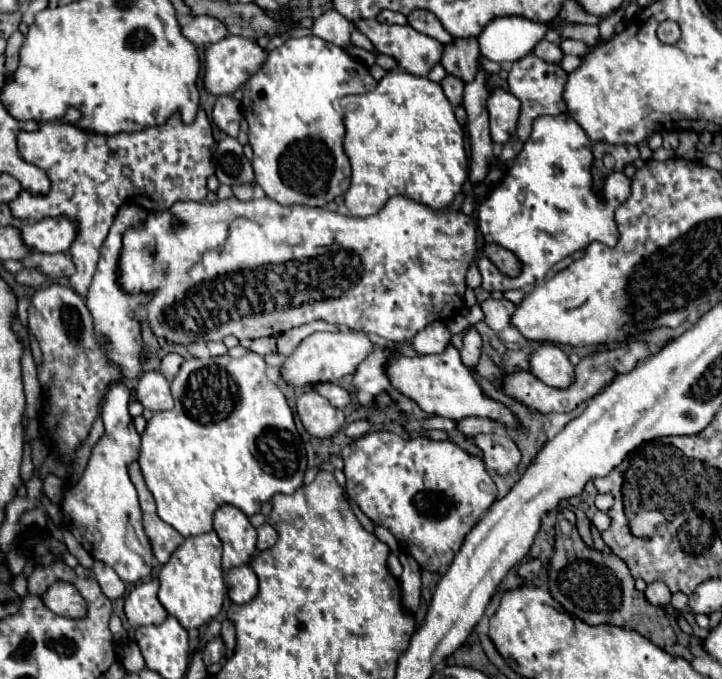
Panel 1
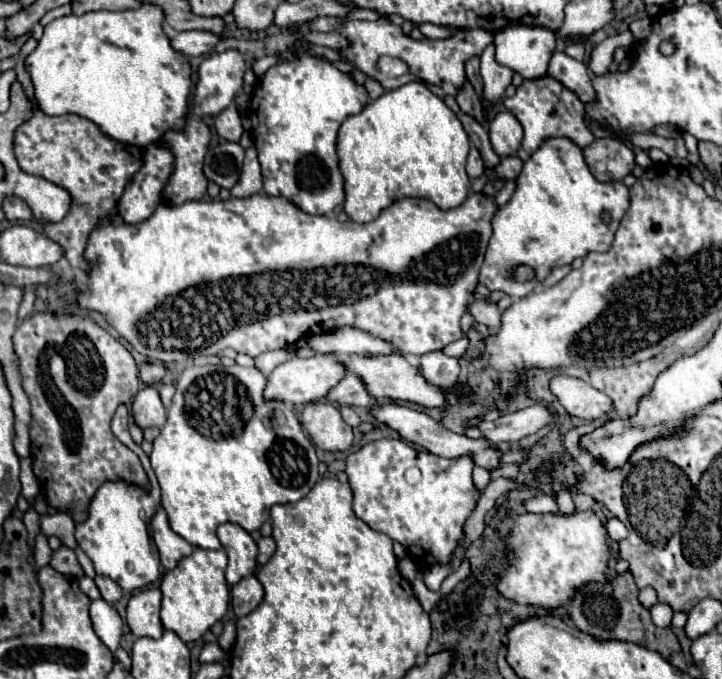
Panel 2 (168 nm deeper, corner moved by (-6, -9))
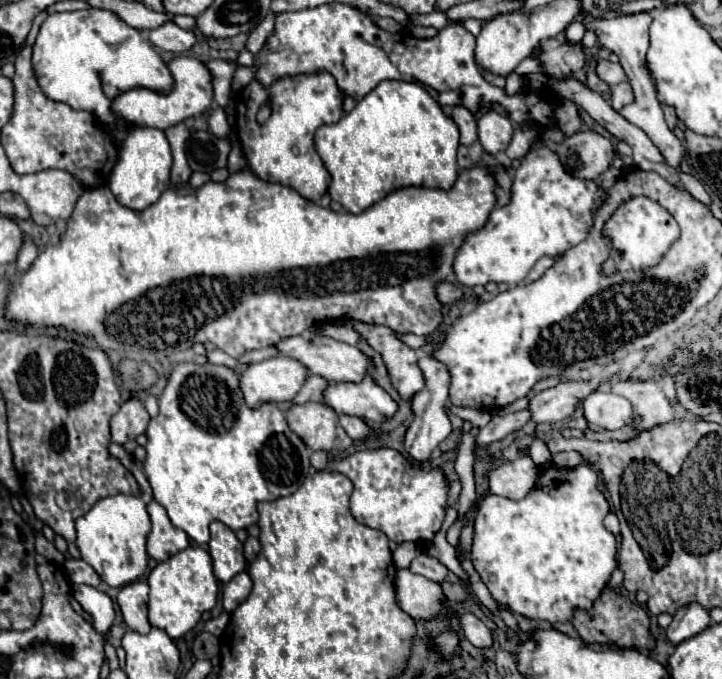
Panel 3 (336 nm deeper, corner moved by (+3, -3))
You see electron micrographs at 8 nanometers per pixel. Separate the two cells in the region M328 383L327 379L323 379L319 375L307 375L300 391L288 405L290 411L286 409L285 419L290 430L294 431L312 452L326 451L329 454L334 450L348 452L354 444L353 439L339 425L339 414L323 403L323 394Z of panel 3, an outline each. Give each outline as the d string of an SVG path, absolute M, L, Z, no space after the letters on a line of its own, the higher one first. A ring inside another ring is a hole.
M307 375L306 381L304 381L300 391L298 391L290 404L300 405L309 402L323 402L323 394L328 383L327 379L323 379L319 375Z
M309 402L288 405L285 419L304 444L312 452L339 450L348 452L354 441L339 425L339 414L323 402Z

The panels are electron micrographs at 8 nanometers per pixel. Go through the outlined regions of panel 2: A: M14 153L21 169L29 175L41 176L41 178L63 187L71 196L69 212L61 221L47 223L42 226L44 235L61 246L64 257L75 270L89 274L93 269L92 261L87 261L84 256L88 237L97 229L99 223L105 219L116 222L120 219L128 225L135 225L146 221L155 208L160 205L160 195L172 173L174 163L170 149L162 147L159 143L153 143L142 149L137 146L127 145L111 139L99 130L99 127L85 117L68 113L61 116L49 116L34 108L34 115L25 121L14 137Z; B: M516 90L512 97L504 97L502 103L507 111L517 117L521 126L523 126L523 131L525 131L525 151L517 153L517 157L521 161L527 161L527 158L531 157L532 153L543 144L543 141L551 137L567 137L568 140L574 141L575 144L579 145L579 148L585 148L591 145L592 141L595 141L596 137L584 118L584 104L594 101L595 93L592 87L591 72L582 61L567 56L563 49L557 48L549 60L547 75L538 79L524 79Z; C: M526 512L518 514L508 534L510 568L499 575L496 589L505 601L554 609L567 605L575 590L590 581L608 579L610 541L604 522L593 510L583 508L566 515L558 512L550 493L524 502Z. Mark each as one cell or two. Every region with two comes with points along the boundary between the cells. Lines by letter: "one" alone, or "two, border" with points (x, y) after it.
A: two, border (143, 149), (142, 165), (125, 186), (118, 200), (117, 216), (119, 218)
B: two, border (547, 75), (549, 74), (569, 88), (583, 104)
C: two, border (526, 512), (542, 513), (557, 512)

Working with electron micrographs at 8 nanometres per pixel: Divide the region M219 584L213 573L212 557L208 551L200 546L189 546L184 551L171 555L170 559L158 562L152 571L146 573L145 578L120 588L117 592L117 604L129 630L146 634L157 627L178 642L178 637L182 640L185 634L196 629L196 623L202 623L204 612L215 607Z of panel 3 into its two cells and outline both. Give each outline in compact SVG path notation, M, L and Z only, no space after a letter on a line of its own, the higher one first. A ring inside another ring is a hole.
M189 546L170 559L158 562L146 573L145 579L149 586L148 622L152 628L166 632L173 641L178 642L178 637L182 640L185 634L196 629L194 625L202 623L202 614L217 604L220 583L213 573L212 557L200 546Z
M145 578L124 585L117 592L117 604L129 630L146 634L152 629L148 622L149 586Z

